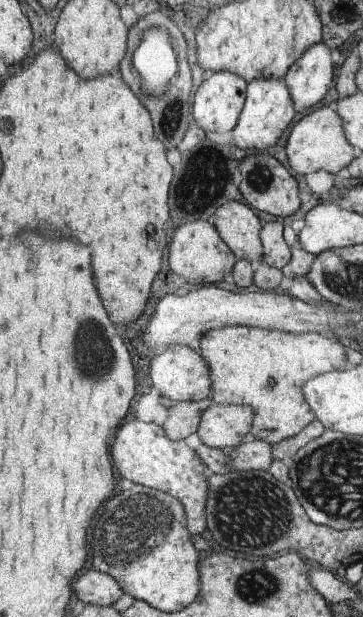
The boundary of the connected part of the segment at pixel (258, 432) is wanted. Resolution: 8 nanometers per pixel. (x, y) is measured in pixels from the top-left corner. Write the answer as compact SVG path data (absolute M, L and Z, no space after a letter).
M245 325L224 326L206 332L199 341L199 354L208 366L210 399L220 405L242 405L252 410L249 437L268 444L292 437L314 420L314 413L302 396L302 386L310 378L347 368L345 342L332 341L323 333L288 334L280 330L266 330Z

